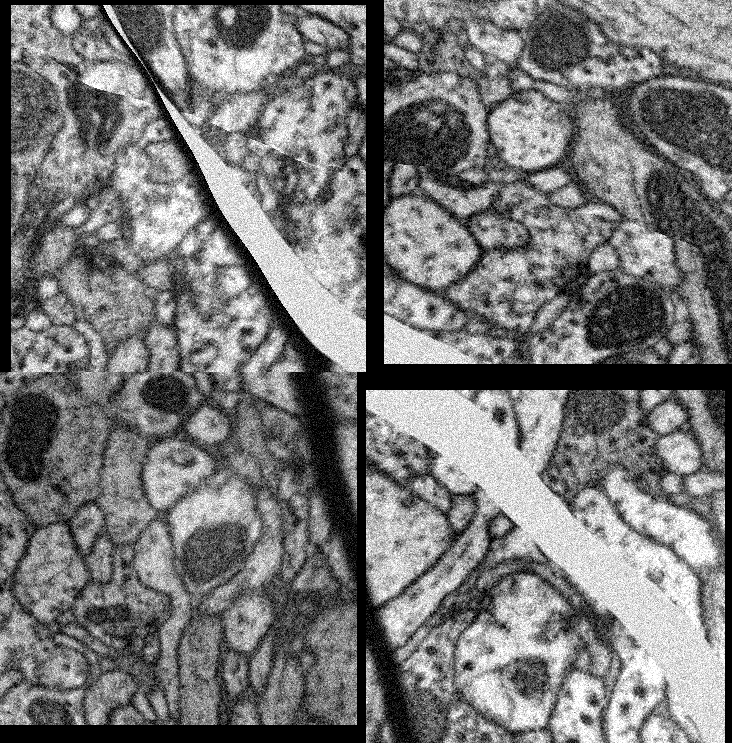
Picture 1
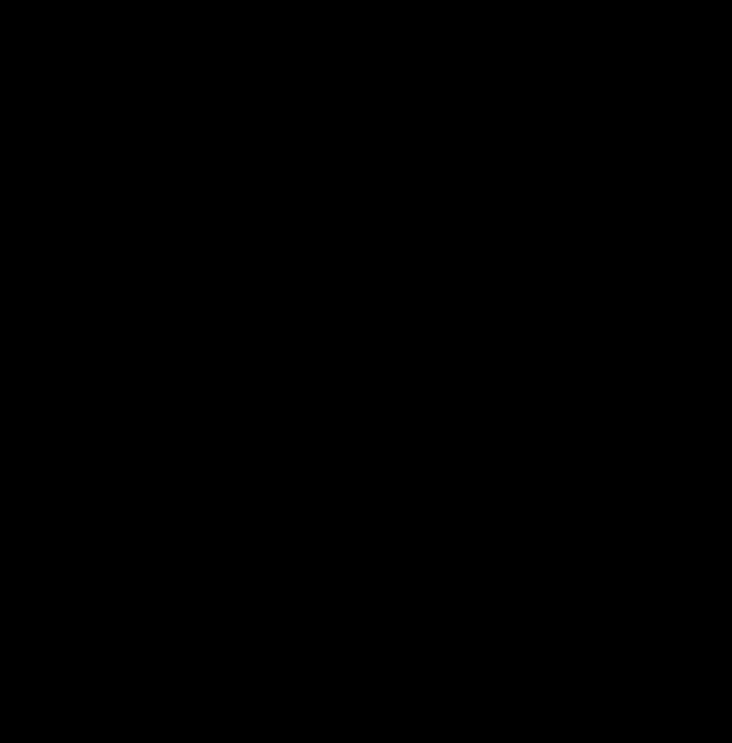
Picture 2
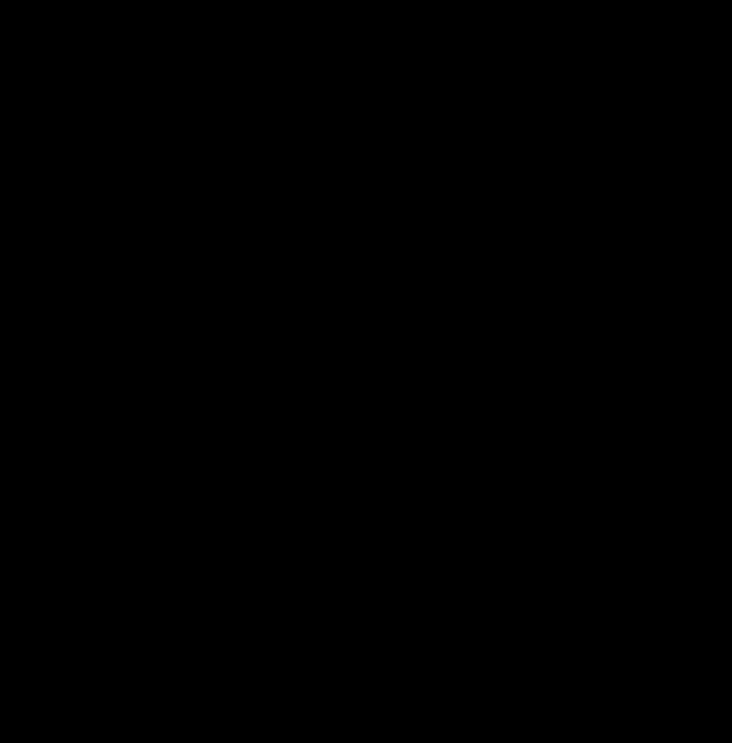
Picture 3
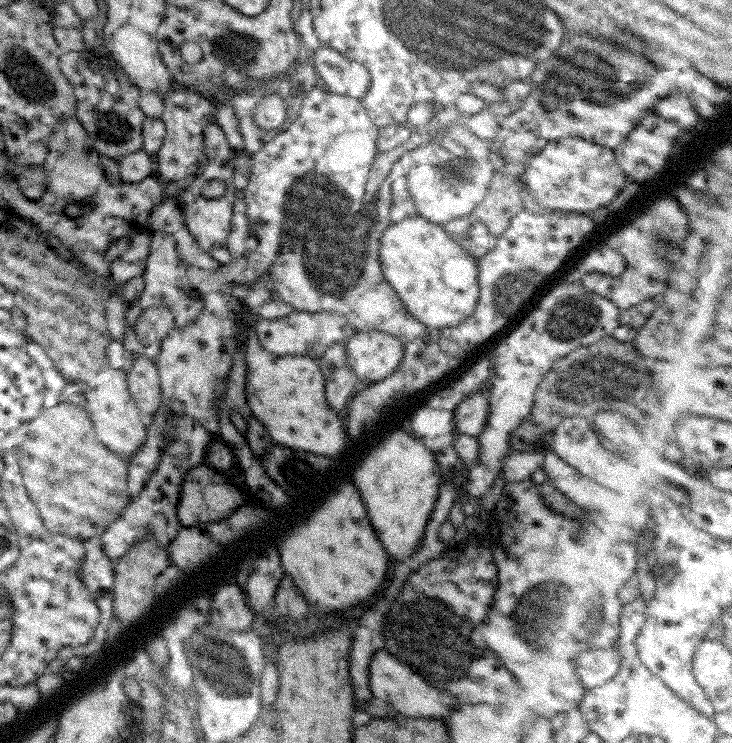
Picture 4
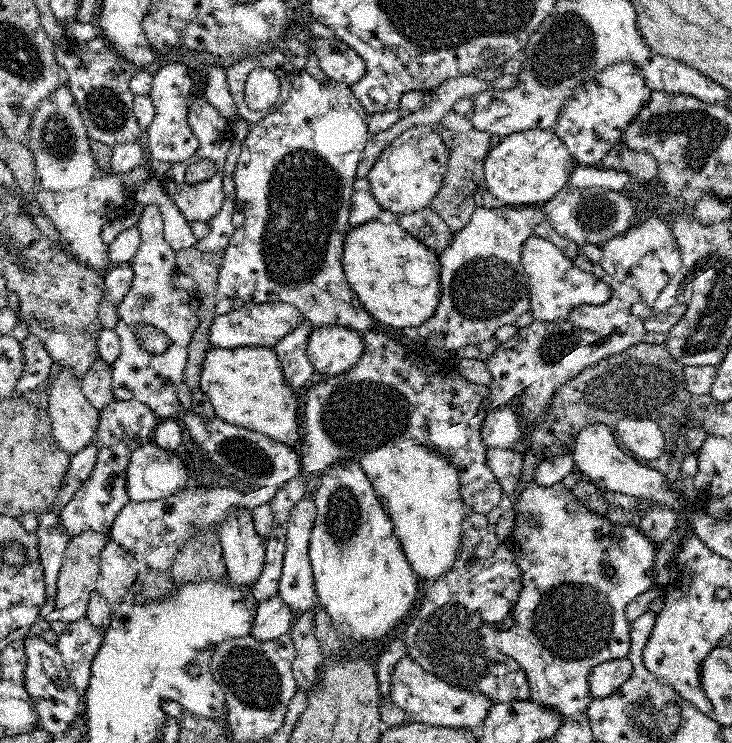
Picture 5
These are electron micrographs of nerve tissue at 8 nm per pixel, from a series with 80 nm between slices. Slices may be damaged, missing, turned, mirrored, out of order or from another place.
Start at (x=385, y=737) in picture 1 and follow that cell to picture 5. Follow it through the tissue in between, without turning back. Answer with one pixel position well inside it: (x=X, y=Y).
(x=430, y=701)

